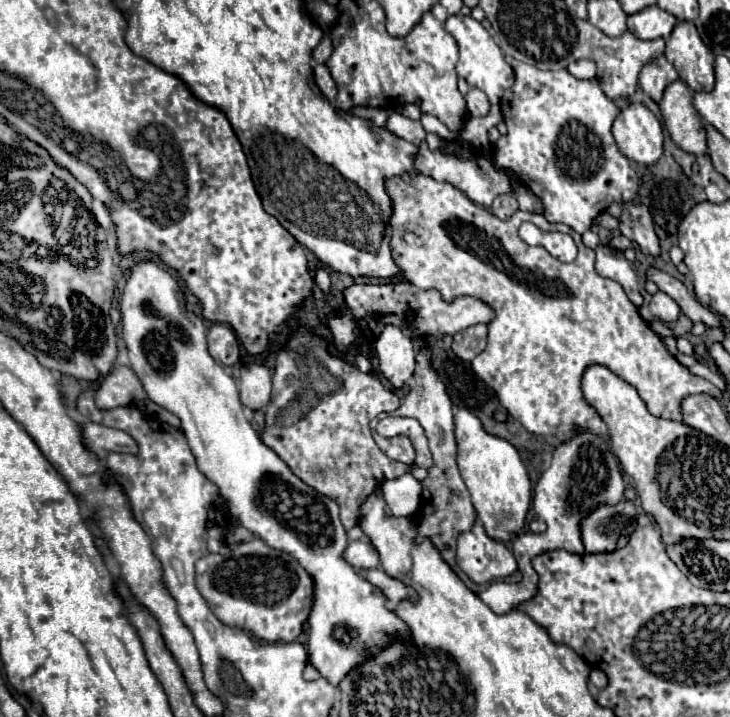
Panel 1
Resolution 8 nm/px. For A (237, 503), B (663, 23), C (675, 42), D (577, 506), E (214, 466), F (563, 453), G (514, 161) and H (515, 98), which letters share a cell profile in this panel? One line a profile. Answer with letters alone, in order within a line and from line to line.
A E
B
C
D F
G H

